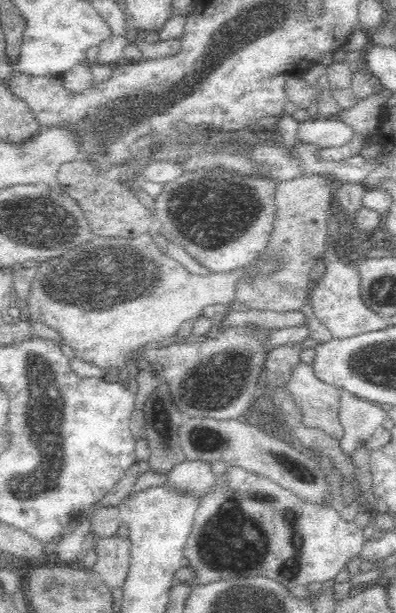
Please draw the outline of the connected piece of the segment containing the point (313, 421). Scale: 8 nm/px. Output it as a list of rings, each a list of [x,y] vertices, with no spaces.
[[[301,362],[299,366],[291,368],[291,378],[287,382],[287,390],[291,392],[293,402],[297,404],[297,408],[303,414],[303,426],[323,430],[325,434],[329,434],[331,438],[335,438],[339,442],[343,440],[345,428],[341,424],[341,390],[337,386],[331,386],[331,384],[323,382],[321,378],[317,378],[313,366]]]

